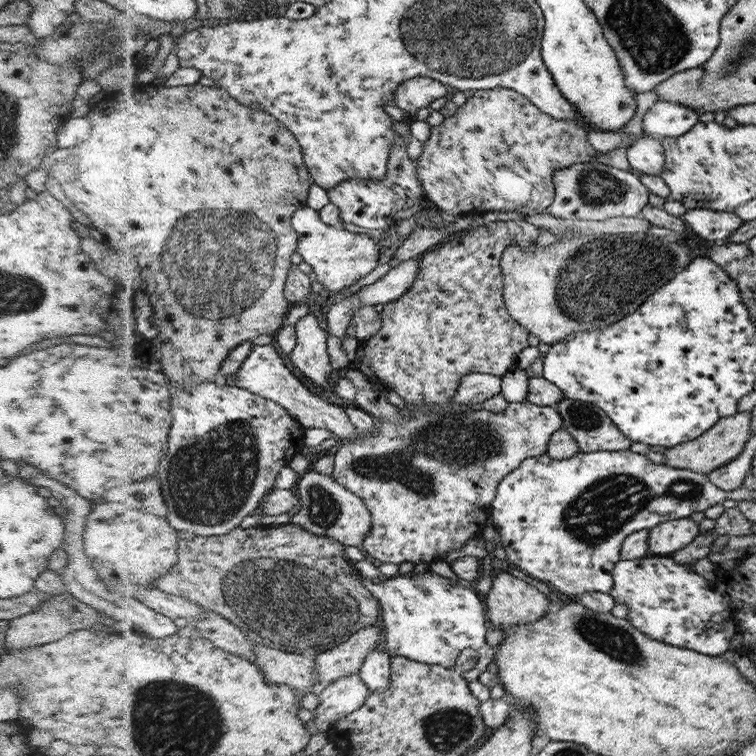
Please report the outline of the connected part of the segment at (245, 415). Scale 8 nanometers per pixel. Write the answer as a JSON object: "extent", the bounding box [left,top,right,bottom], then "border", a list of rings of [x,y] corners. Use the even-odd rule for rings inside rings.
{"extent":[158,381,308,536],"border":[[[223,381],[219,382],[203,382],[198,386],[179,385],[177,392],[173,397],[173,415],[174,424],[171,432],[170,448],[168,449],[167,457],[159,468],[158,475],[162,481],[162,488],[164,498],[170,507],[169,519],[179,531],[183,531],[189,535],[200,536],[218,536],[230,534],[232,531],[240,527],[240,524],[255,513],[260,511],[266,498],[276,488],[278,476],[283,473],[283,470],[292,462],[292,458],[296,454],[302,453],[304,448],[308,445],[306,442],[307,429],[303,424],[288,410],[283,404],[264,398],[259,394],[254,394],[247,388],[240,388],[239,386],[229,386]]]}

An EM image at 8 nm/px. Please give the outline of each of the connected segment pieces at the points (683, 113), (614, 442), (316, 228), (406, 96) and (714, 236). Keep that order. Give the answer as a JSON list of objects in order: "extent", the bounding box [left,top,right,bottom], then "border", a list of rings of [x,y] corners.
[{"extent":[642,100,699,138],"border":[[[658,100],[642,118],[646,135],[657,138],[678,138],[686,134],[699,120],[693,108],[683,104]]]},{"extent":[555,398,631,452],"border":[[[563,398],[555,408],[563,417],[564,428],[573,436],[582,452],[622,451],[629,448],[631,440],[613,423],[613,420],[598,405]]]},{"extent":[293,205,381,294],"border":[[[309,205],[302,207],[294,216],[293,226],[302,237],[298,253],[306,263],[314,267],[319,277],[318,282],[324,284],[334,294],[346,287],[354,286],[379,266],[381,250],[368,234],[356,234],[342,226],[328,225],[322,220],[321,211],[318,209]]]},{"extent":[393,77,448,123],"border":[[[414,77],[398,86],[393,104],[411,116],[411,123],[417,120],[416,113],[420,108],[430,106],[430,102],[446,94],[448,94],[448,86],[444,86],[441,81],[428,77]]]},{"extent":[681,209,744,242],"border":[[[710,209],[687,210],[681,219],[687,224],[690,231],[705,240],[722,242],[732,236],[744,221],[736,217],[733,212],[720,212]]]}]

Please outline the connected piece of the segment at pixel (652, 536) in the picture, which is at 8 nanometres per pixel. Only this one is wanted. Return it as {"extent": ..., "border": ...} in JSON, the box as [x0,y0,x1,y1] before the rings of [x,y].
{"extent":[649,517,700,556],"border":[[[691,517],[669,520],[649,530],[650,554],[669,556],[688,546],[699,535],[700,524]]]}

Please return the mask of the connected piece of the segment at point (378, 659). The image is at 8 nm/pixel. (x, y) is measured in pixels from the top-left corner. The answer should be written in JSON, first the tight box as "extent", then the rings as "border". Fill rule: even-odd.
{"extent":[361,646,391,692],"border":[[[380,646],[366,659],[361,675],[369,684],[370,692],[385,692],[391,683],[391,655],[384,646]]]}

